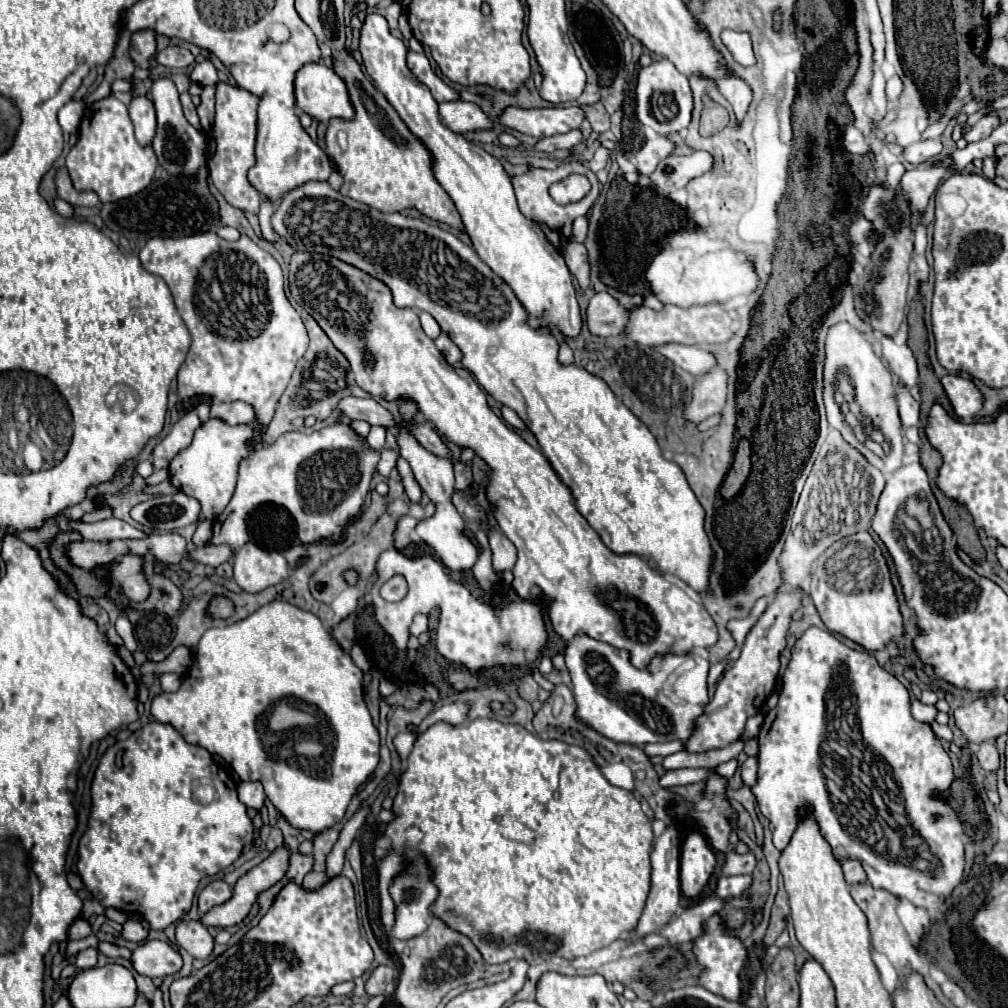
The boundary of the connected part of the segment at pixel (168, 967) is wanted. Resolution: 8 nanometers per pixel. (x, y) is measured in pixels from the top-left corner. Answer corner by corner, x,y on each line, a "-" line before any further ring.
146,941
132,949
132,967
136,973
154,977
174,975
182,967
182,957
164,941

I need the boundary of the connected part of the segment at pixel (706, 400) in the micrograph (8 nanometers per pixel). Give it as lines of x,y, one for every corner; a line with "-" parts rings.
712,369
696,377
692,387
692,401
684,409
684,419
698,425
704,419
722,411
726,403
726,373

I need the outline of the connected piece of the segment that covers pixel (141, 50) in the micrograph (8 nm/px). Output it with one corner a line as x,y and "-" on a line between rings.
142,29
132,33
130,41
130,57
142,69
150,67
150,57
156,53
156,35
152,29

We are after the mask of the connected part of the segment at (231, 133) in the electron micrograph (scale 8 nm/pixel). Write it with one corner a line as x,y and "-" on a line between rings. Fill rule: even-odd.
216,83
216,119
208,137
208,171
216,189
224,199
242,211
258,215
260,193
248,181
248,169
254,165
254,143
256,143
256,109
258,97
242,87
230,83

